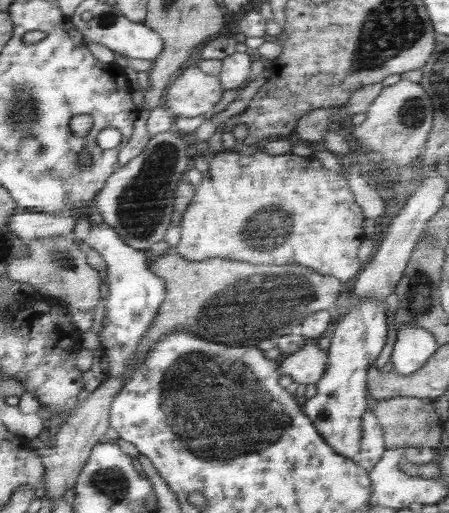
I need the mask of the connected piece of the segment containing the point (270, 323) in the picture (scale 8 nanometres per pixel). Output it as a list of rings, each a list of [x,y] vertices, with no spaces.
[[[175,251],[161,255],[149,263],[149,270],[165,281],[166,299],[162,301],[158,317],[150,324],[135,349],[135,360],[129,369],[136,369],[145,360],[149,349],[153,349],[159,339],[175,329],[183,329],[198,337],[206,337],[222,345],[256,346],[262,339],[278,338],[292,334],[300,325],[316,312],[328,309],[342,289],[342,283],[332,275],[322,275],[309,267],[294,263],[280,265],[254,265],[247,261],[234,261],[211,257],[202,261],[190,261]]]

